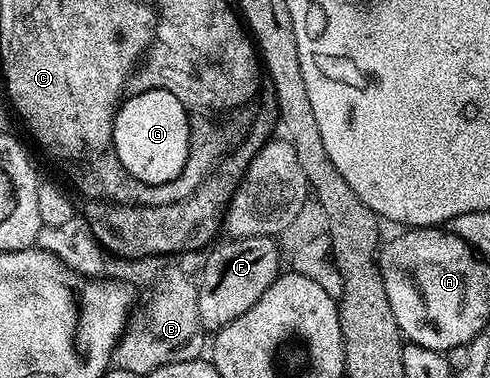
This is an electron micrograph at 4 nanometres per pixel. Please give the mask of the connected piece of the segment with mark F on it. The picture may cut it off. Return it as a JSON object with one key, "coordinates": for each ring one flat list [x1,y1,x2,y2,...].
{"coordinates":[[238,237,224,240,218,240,204,254,205,266,201,269,201,277,199,276,199,319,201,326,207,331,227,327,227,323,239,319,243,311,255,307,259,295,263,295,263,291,271,287,271,283,283,269,281,253,276,245,278,242,274,238]]}

